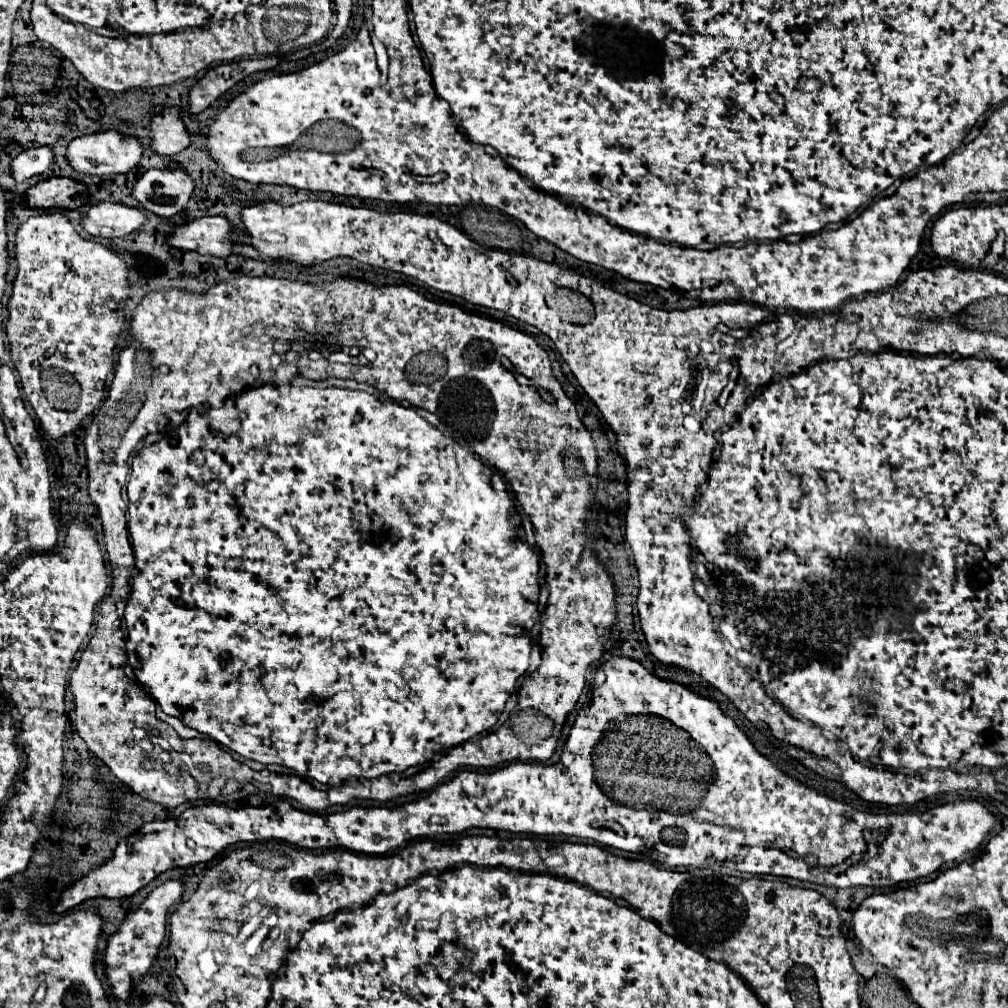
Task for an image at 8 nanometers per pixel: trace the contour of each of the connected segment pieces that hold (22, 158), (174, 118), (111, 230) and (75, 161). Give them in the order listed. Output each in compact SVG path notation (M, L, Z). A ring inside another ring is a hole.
M34 146L24 150L22 154L18 154L12 160L12 174L16 178L16 182L24 182L32 176L44 174L54 162L54 152L48 146Z
M166 108L162 114L152 118L152 146L158 154L178 154L188 148L192 134L182 120L182 108Z
M100 202L92 206L82 220L86 232L102 238L128 236L140 230L146 222L148 222L146 210L126 206L120 202Z
M106 130L106 132L94 132L94 134L74 138L66 154L72 168L82 174L98 174L98 176L126 174L138 166L142 158L142 142L136 136L126 136L116 130Z

